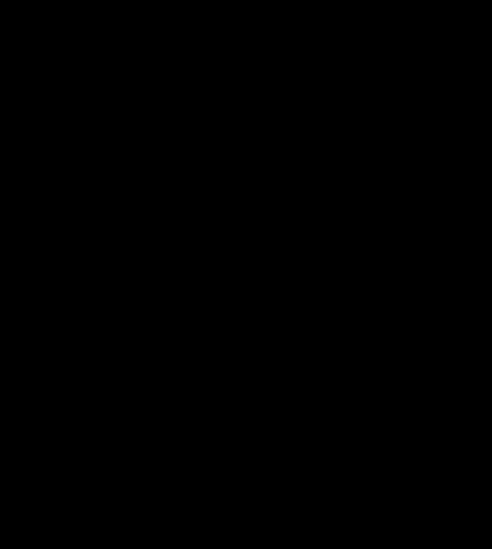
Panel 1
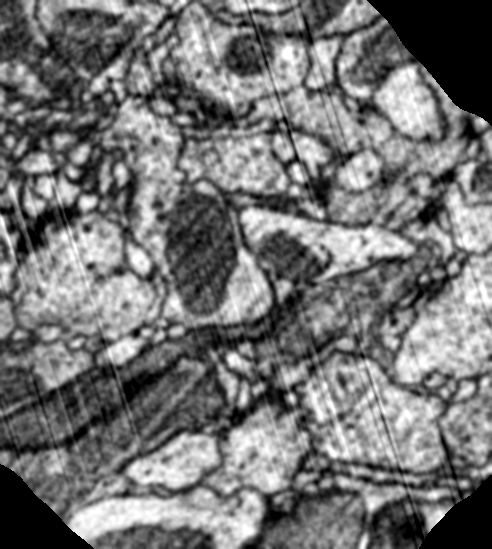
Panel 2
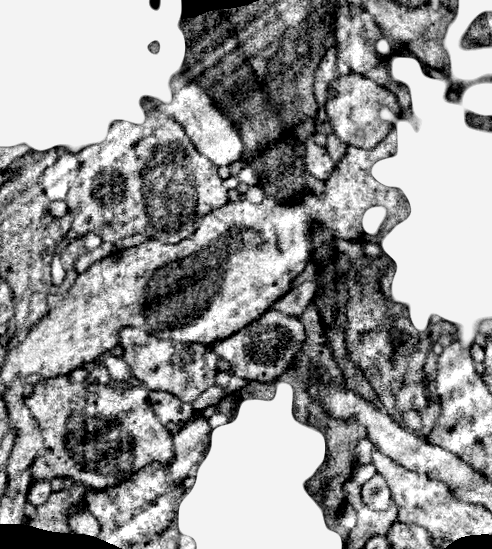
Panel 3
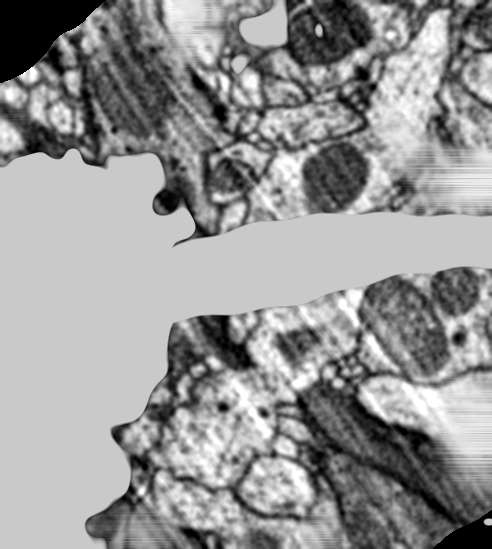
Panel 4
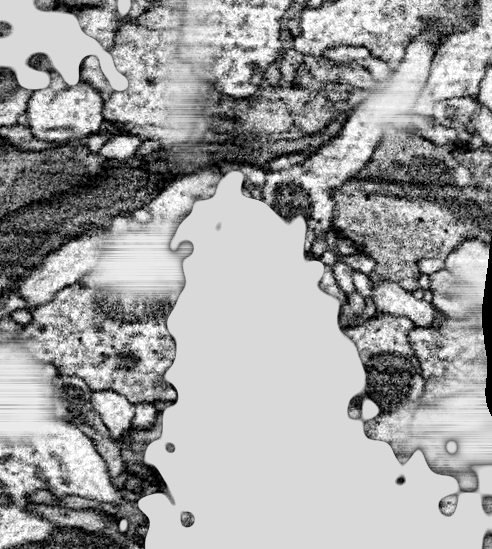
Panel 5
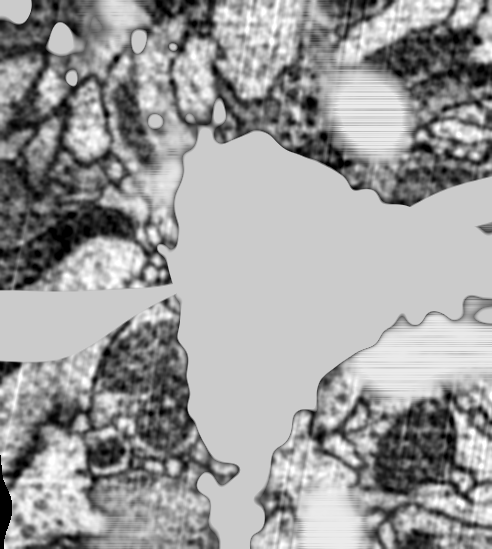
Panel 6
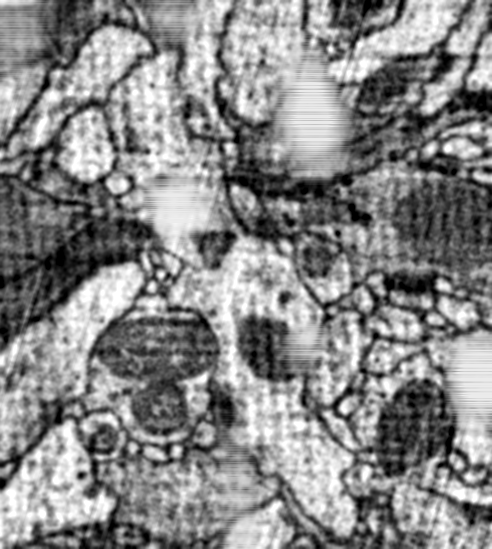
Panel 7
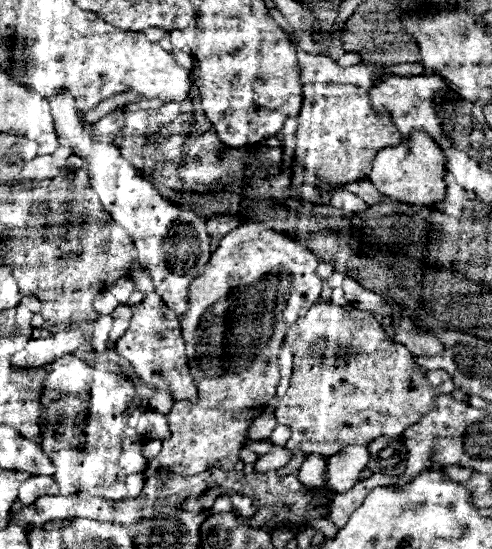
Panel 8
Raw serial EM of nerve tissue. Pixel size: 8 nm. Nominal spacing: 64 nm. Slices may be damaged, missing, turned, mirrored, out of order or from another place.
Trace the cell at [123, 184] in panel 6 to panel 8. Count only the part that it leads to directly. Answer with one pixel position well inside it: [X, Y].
[344, 200]

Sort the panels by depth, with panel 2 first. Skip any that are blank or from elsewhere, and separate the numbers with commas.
2, 8, 5, 3, 4, 7, 6

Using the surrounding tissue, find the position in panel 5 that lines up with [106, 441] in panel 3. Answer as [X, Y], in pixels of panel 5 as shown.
[380, 377]

